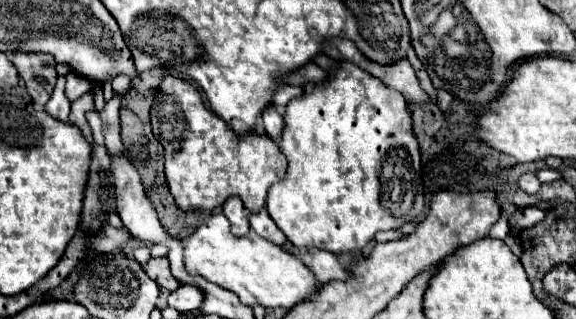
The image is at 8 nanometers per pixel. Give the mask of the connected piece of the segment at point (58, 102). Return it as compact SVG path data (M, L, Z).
M60 77L58 83L56 83L56 89L54 89L54 95L50 97L50 101L46 103L44 109L46 109L54 119L66 123L66 121L68 121L68 115L70 115L70 101L68 101L66 95L64 95L64 83L66 83L66 79Z

